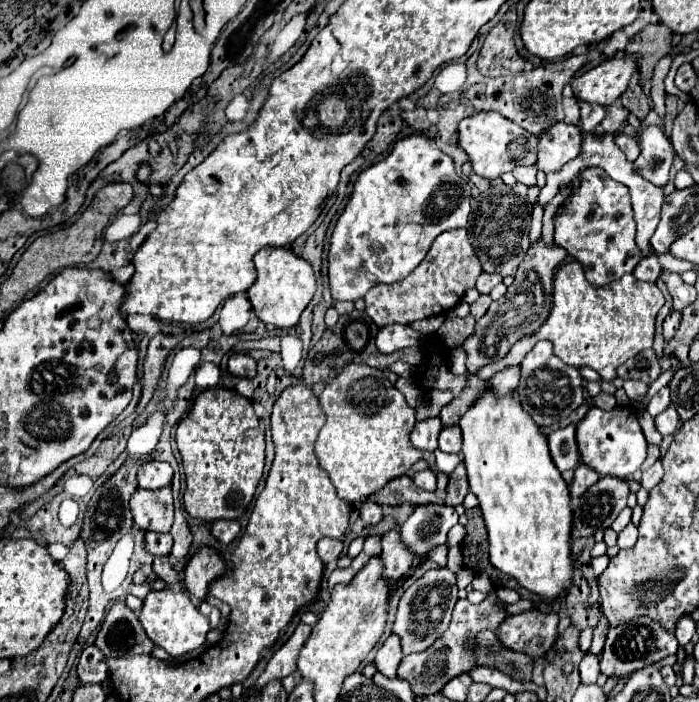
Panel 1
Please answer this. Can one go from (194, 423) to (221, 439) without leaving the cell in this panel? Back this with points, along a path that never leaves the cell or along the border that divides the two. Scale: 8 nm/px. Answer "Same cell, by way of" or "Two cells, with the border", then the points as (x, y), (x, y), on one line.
Same cell, by way of (200, 431)

